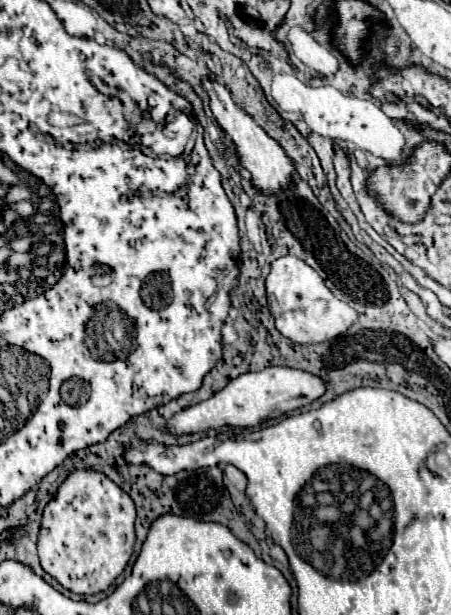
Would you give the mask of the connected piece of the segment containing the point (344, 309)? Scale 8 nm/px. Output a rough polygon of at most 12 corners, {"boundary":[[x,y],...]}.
{"boundary":[[294,255],[266,277],[276,329],[294,343],[344,335],[358,313]]}

